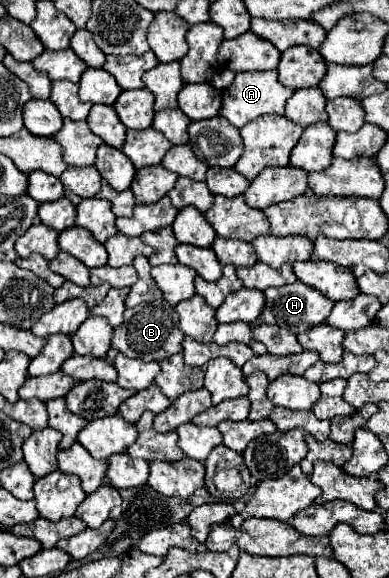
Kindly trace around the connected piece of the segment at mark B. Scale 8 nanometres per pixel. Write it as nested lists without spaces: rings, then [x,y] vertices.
[[[165,301],[141,303],[133,309],[125,311],[125,321],[121,327],[113,329],[113,347],[117,347],[123,355],[141,359],[141,361],[163,361],[181,351],[181,341],[185,335],[179,329],[179,319],[175,309]]]

